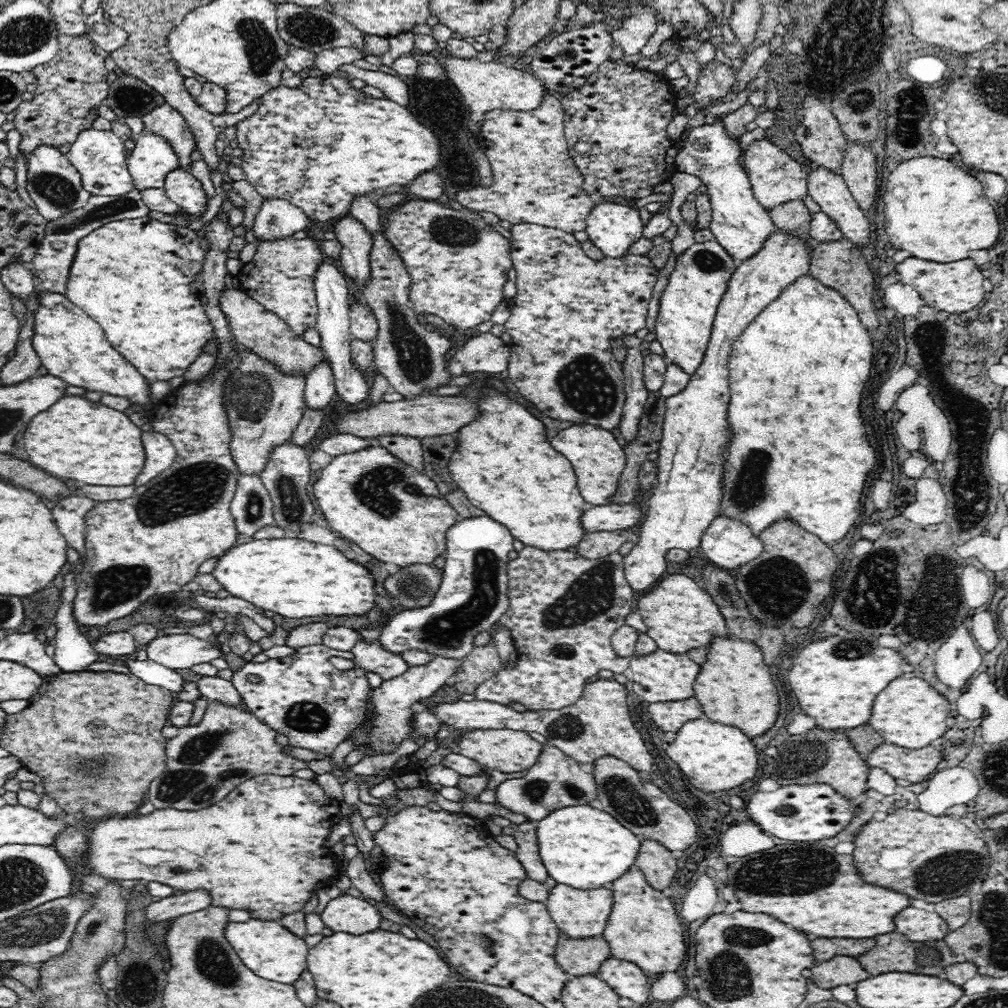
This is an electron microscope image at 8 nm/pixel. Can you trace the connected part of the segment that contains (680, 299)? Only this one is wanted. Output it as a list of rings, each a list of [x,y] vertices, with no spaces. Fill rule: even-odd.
[[[716,239],[695,242],[676,258],[674,270],[660,298],[655,333],[664,349],[665,360],[678,365],[689,375],[704,358],[721,296],[737,265],[735,257]]]

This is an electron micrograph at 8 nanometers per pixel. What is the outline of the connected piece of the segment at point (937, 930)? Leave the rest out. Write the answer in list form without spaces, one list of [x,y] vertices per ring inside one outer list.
[[[908,906],[904,912],[894,916],[896,930],[906,934],[912,942],[926,942],[945,940],[948,932],[952,931],[947,922],[935,911],[920,910],[914,906]]]

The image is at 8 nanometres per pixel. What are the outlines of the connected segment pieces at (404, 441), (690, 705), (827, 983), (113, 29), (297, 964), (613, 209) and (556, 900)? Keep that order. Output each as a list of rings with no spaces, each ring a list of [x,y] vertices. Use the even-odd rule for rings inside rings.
[[[393,434],[393,436],[380,436],[372,442],[387,448],[393,456],[412,466],[416,471],[423,473],[424,456],[422,455],[420,438]]]
[[[694,697],[684,700],[656,701],[650,704],[648,711],[651,719],[665,732],[678,732],[687,720],[704,717],[700,701]]]
[[[836,956],[812,968],[812,980],[816,982],[816,986],[826,990],[840,984],[860,982],[866,978],[868,978],[868,972],[860,966],[856,958],[850,958],[850,956]]]
[[[102,12],[88,15],[86,19],[86,35],[95,44],[108,53],[115,52],[128,38],[126,31]]]
[[[251,918],[248,922],[229,922],[224,927],[224,934],[244,965],[260,978],[293,985],[307,967],[307,957],[311,948],[304,938],[299,938],[278,921]]]
[[[614,203],[594,204],[586,218],[588,238],[604,256],[619,257],[642,236],[639,210]]]
[[[556,884],[549,892],[547,906],[550,917],[559,928],[559,932],[566,933],[569,937],[593,937],[603,934],[606,921],[612,912],[614,903],[613,893],[608,888],[578,889],[571,885]]]

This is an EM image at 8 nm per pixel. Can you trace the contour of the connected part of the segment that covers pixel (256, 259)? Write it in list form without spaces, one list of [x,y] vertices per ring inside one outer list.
[[[311,232],[305,239],[293,237],[259,241],[253,259],[239,271],[240,288],[257,300],[266,310],[277,314],[299,338],[308,328],[316,327],[319,312],[314,277],[324,255]]]

